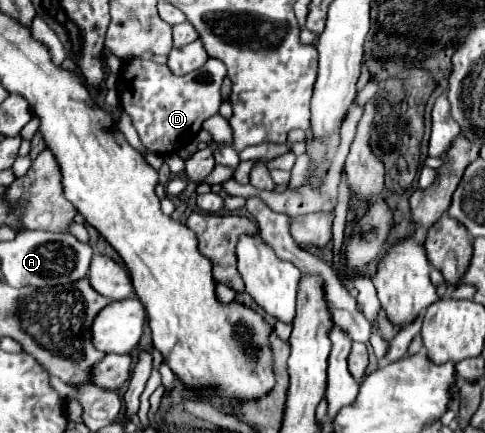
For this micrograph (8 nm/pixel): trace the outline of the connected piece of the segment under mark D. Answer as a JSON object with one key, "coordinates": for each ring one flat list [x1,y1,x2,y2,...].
{"coordinates":[[208,59,200,69,176,77,166,65,154,61,132,61,126,63,118,91,122,109,130,115,134,129,142,145,158,155,168,155,180,151,192,143,202,127,202,121,216,115,222,103,220,85,226,77,226,67,218,59]]}

